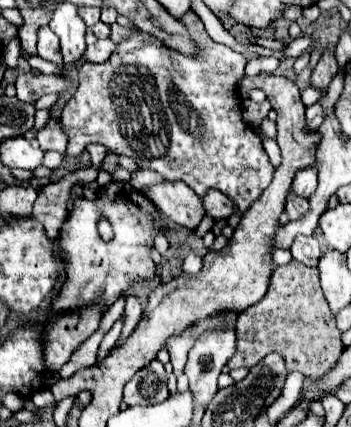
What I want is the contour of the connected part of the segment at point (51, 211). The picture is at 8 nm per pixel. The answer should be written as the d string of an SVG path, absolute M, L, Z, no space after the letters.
M80 168L58 182L50 182L40 188L32 216L44 224L48 238L56 240L60 236L60 228L68 218L68 200L70 190L76 182L89 183L97 179L96 168Z

